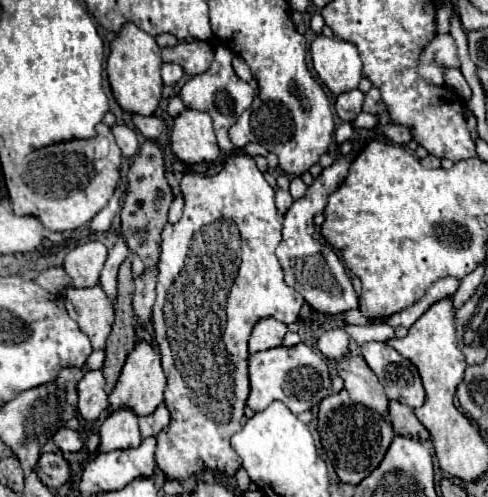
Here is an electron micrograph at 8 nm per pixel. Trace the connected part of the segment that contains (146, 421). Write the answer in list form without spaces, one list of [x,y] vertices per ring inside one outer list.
[[[159,406],[153,414],[149,414],[149,416],[141,416],[141,418],[139,418],[141,438],[157,436],[167,424],[169,424],[169,412],[167,412],[165,406]]]

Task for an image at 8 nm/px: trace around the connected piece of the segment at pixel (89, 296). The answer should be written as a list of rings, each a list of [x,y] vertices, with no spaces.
[[[101,286],[67,288],[63,300],[69,316],[89,336],[93,348],[105,348],[105,340],[115,322],[115,304],[105,290]]]

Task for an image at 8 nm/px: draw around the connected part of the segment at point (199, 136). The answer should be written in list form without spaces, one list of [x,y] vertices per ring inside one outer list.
[[[185,108],[179,116],[175,116],[171,130],[171,150],[179,160],[187,164],[217,160],[221,150],[213,134],[211,116],[191,108]]]

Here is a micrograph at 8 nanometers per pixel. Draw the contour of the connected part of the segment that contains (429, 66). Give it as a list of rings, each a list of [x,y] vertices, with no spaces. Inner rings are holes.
[[[437,34],[435,40],[423,50],[419,74],[435,84],[445,84],[445,70],[461,68],[457,44],[451,34]]]

